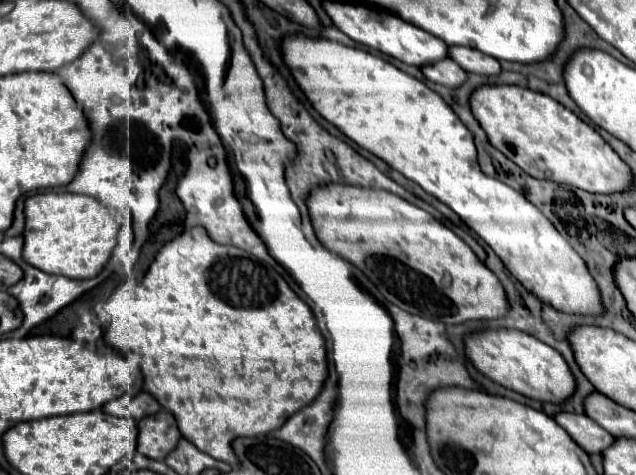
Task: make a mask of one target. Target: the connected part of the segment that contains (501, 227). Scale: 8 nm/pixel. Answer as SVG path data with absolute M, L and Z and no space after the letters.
M287 36L283 58L313 108L325 120L459 214L493 248L505 268L543 304L577 316L601 316L605 312L599 286L585 260L537 206L511 186L479 170L473 134L437 92L379 56L327 38Z

